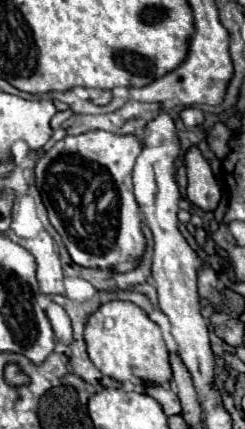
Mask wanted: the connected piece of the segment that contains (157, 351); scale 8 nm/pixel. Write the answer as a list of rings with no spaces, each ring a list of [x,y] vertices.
[[[110,300],[102,304],[96,312],[88,316],[88,322],[84,326],[84,342],[94,366],[114,380],[164,384],[172,378],[168,348],[164,344],[162,332],[158,324],[152,322],[148,314],[134,302]]]

